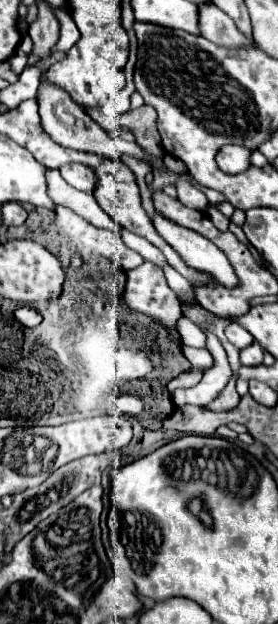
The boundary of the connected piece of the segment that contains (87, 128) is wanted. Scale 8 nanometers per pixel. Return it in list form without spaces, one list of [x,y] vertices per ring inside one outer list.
[[[42,74],[42,84],[38,88],[38,104],[40,104],[40,118],[42,118],[42,126],[44,130],[48,132],[48,136],[58,142],[60,146],[64,148],[70,148],[70,150],[80,150],[80,152],[90,152],[90,154],[98,154],[98,156],[104,156],[104,158],[112,158],[112,160],[120,160],[122,154],[126,156],[132,156],[136,160],[142,160],[146,162],[148,166],[152,166],[154,170],[162,170],[162,172],[168,172],[166,164],[162,158],[156,158],[156,156],[150,156],[146,154],[138,144],[134,142],[126,142],[126,140],[120,140],[120,138],[110,138],[82,108],[74,106],[74,102],[70,102],[68,94],[62,94],[62,90],[58,90],[58,86],[46,86],[46,74]]]

